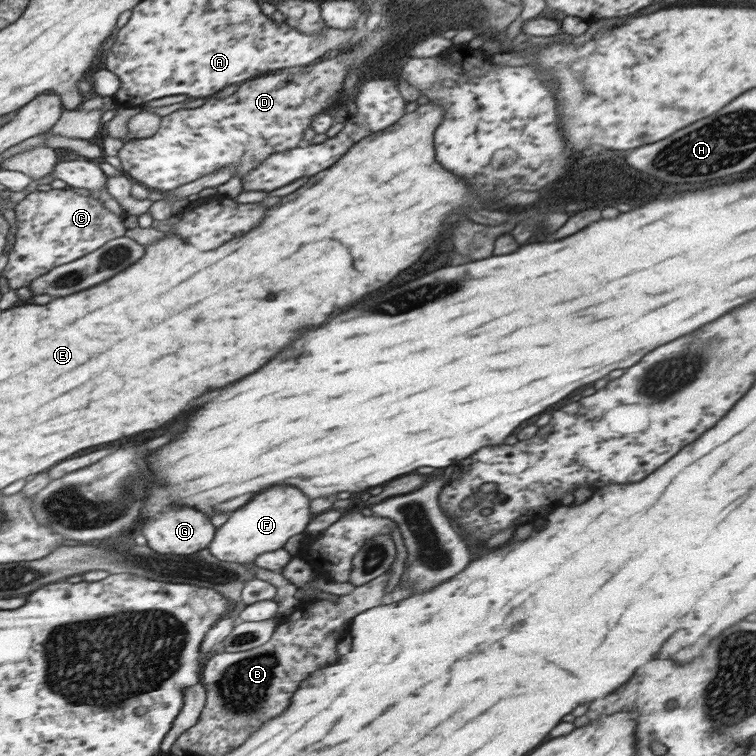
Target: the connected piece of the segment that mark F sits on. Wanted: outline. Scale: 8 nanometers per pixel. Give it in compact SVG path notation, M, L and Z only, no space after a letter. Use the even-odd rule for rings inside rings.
M277 486L265 494L261 492L249 504L236 510L223 527L216 529L216 537L209 550L219 560L251 564L259 558L259 554L279 550L289 542L289 538L303 534L313 519L309 506L311 500L293 486Z

